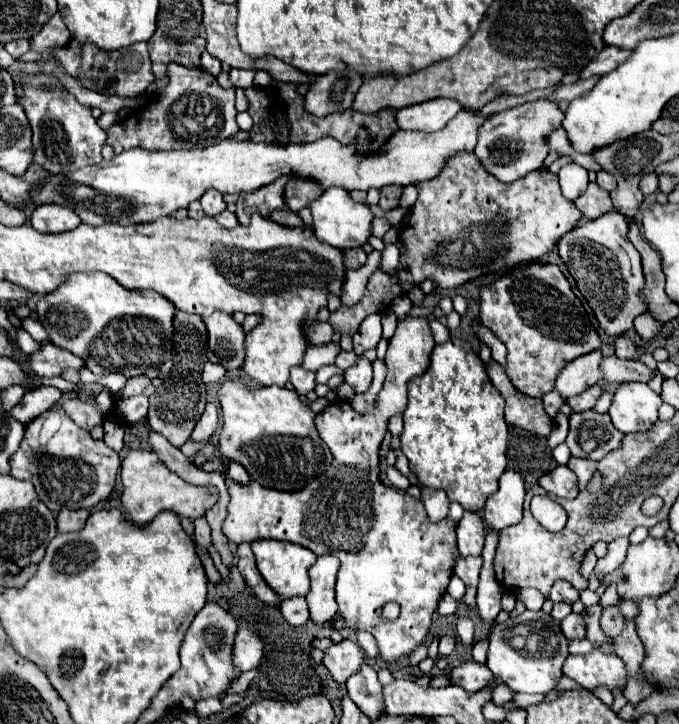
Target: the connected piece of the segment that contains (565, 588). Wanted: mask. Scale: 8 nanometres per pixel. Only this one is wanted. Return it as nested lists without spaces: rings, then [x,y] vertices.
[[[557,580],[551,586],[551,594],[549,600],[551,602],[575,602],[579,598],[579,592],[575,588],[571,588],[571,584],[567,584],[567,580]]]

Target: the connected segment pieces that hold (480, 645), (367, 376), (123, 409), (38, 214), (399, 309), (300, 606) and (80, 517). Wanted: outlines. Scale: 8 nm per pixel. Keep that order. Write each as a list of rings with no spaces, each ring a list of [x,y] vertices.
[[[483,636],[475,646],[473,646],[473,660],[479,662],[479,664],[485,664],[485,654],[487,654],[487,646],[489,646],[489,640]]]
[[[361,356],[359,362],[343,374],[343,378],[345,378],[345,382],[347,382],[357,394],[367,392],[369,386],[371,386],[371,380],[373,380],[371,362],[369,362],[365,356]]]
[[[133,396],[133,398],[125,398],[125,400],[117,402],[117,414],[123,416],[123,420],[127,420],[131,424],[145,418],[147,412],[149,412],[147,396]]]
[[[43,204],[43,206],[37,206],[33,210],[31,224],[39,232],[57,234],[57,232],[67,232],[67,230],[77,228],[81,224],[81,220],[69,208],[63,208],[57,204]]]
[[[401,296],[401,298],[395,298],[395,302],[391,304],[391,310],[397,314],[397,316],[405,316],[409,310],[411,310],[411,300],[407,296]]]
[[[303,596],[281,600],[281,614],[291,626],[303,626],[309,620],[309,608]]]
[[[63,508],[57,514],[57,530],[59,532],[79,532],[85,526],[89,514],[91,514],[89,510],[69,510],[69,508]]]

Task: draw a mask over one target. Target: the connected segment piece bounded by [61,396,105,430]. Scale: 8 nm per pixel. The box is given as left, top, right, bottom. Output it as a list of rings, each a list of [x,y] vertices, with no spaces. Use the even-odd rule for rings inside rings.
[[[67,396],[67,398],[63,398],[61,406],[63,406],[63,410],[67,412],[67,416],[69,416],[75,424],[79,424],[81,428],[85,428],[85,430],[91,430],[93,426],[99,426],[99,424],[103,424],[103,420],[105,420],[103,414],[99,414],[99,412],[95,410],[95,406],[91,406],[89,402],[85,402],[85,400],[81,400],[81,398]]]

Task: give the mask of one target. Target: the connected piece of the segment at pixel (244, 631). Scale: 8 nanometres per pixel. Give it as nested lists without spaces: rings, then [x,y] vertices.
[[[239,628],[235,636],[235,648],[233,648],[233,664],[239,674],[247,670],[255,670],[259,666],[263,654],[263,642],[261,638],[249,630],[249,628]]]

